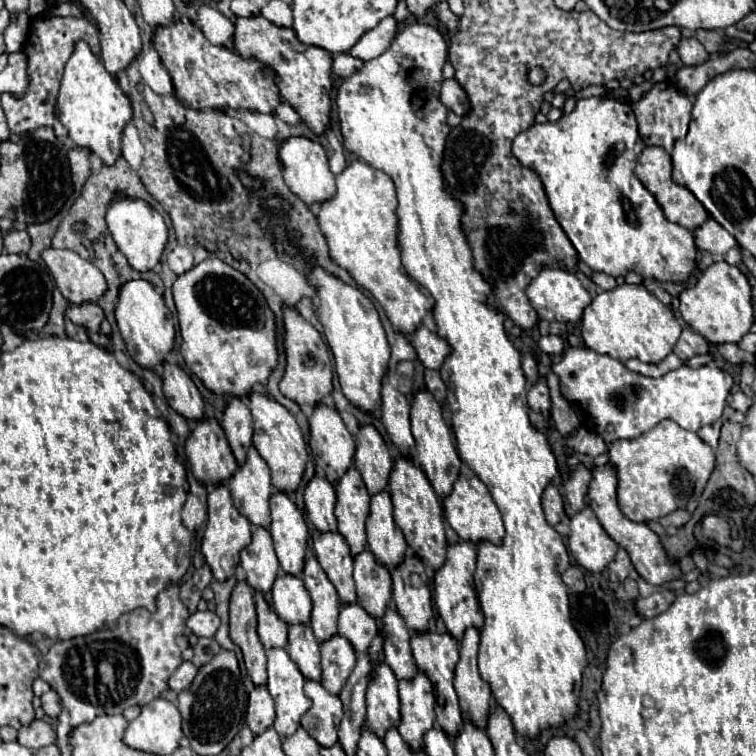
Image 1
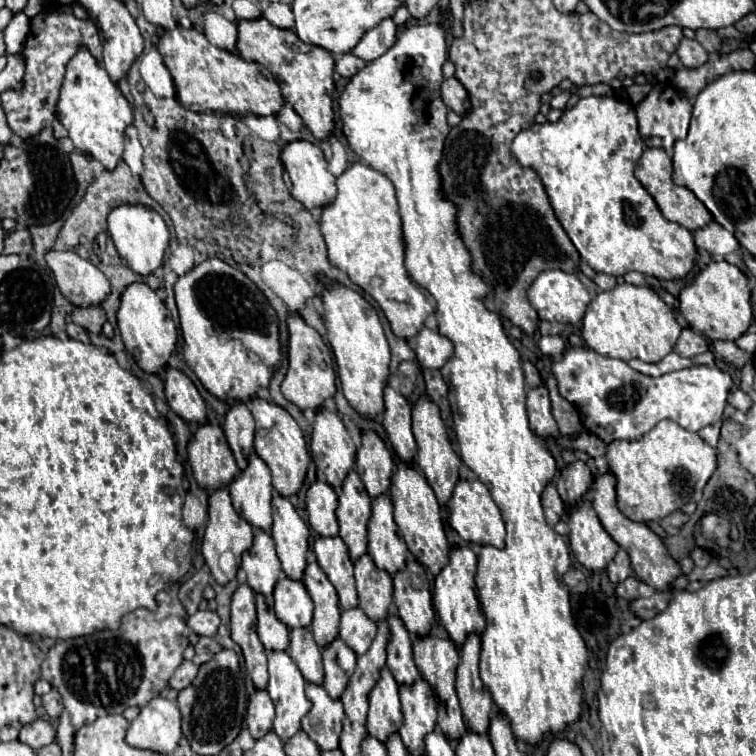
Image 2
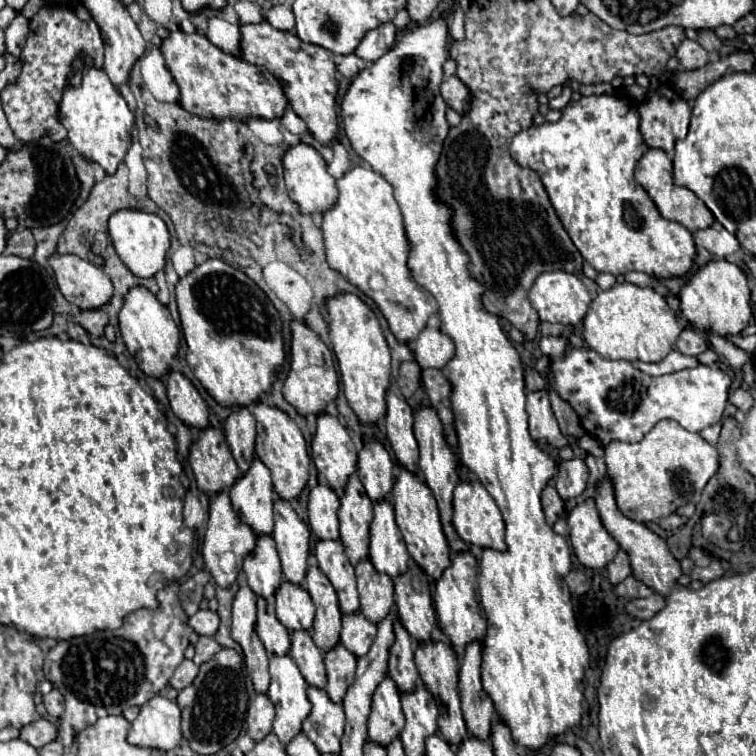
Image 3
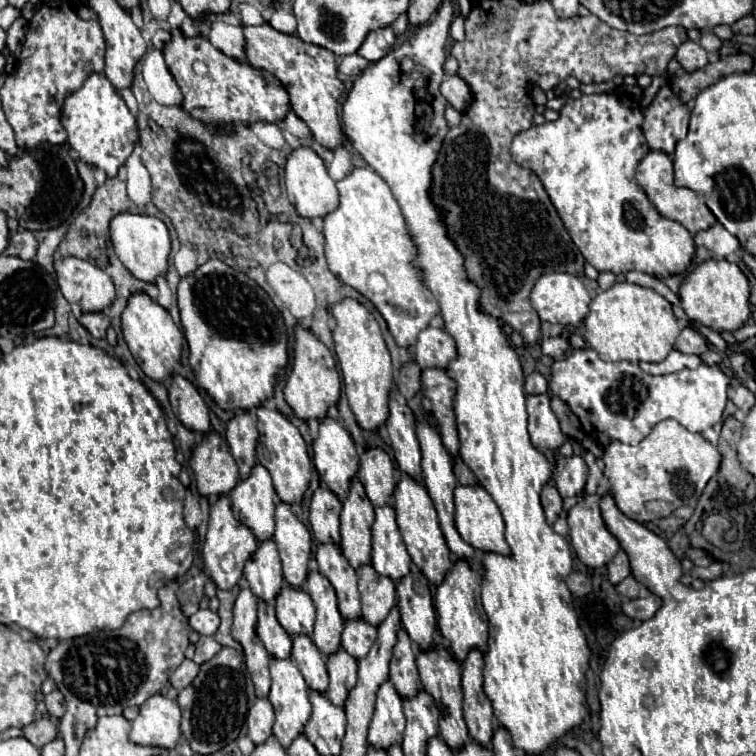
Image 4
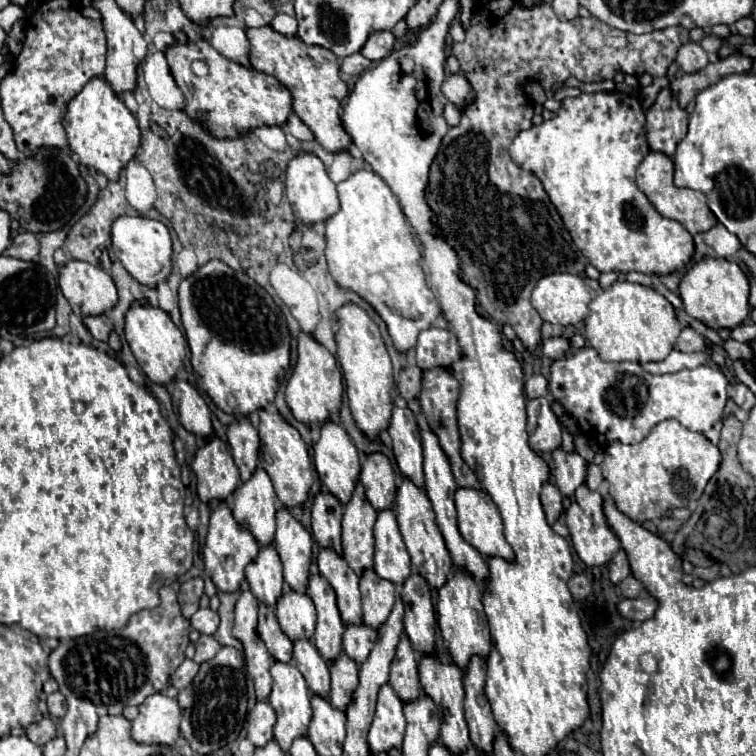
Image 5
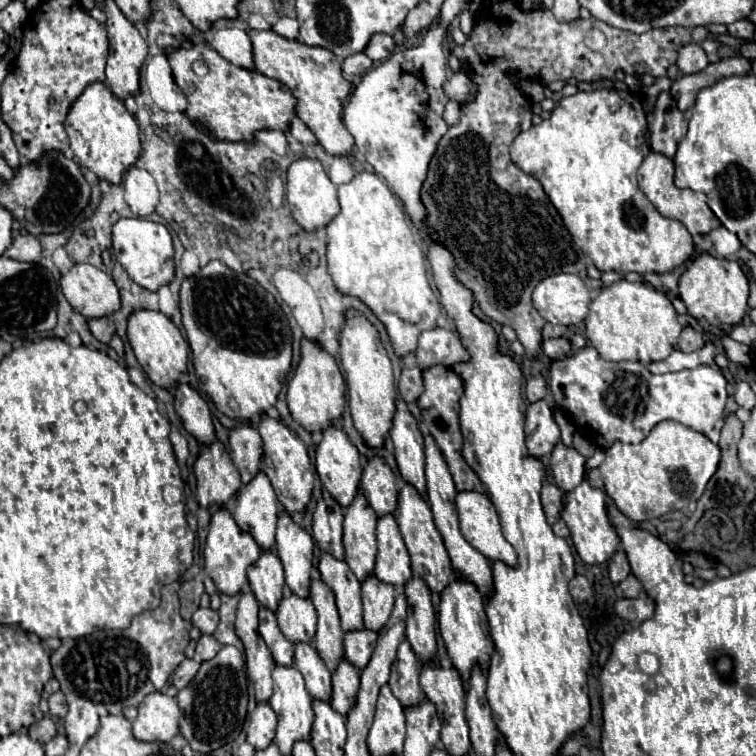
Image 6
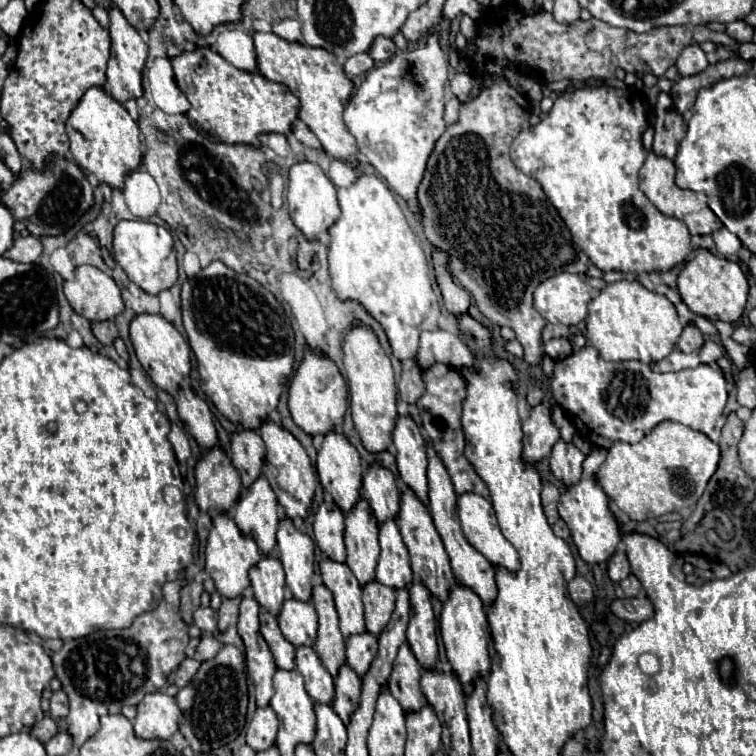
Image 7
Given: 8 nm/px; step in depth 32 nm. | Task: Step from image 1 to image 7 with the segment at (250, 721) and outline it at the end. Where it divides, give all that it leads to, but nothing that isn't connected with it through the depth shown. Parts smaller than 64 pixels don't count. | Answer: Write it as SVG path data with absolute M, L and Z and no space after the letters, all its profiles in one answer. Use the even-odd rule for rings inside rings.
M270 706L256 708L252 722L248 726L248 732L246 732L246 742L256 752L268 750L270 746L274 746L276 732L278 732L278 718L276 718L274 710Z

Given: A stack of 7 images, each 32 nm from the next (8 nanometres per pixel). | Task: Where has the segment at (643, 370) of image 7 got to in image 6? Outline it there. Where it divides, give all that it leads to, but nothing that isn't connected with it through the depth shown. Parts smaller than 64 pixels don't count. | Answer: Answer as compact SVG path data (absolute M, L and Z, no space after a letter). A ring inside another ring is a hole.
M584 346L574 356L552 362L550 370L550 390L556 404L568 412L574 420L578 432L598 448L608 448L612 442L620 440L626 444L642 442L648 432L662 420L676 420L696 432L710 432L714 424L722 418L726 406L726 378L714 366L700 366L694 370L680 370L674 374L650 374L640 362L606 362L598 356L596 348Z

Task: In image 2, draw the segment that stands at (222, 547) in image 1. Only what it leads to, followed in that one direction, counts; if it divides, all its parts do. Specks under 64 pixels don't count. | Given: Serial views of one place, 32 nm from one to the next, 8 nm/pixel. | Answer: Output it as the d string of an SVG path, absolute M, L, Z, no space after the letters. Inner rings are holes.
M218 488L218 490L214 490L208 496L208 514L210 514L210 520L208 520L204 542L202 542L202 556L204 556L206 564L208 564L214 580L218 584L226 584L230 580L230 576L220 570L218 558L220 558L220 554L224 554L224 552L230 550L236 556L236 560L240 560L242 552L252 546L252 526L234 510L230 494L228 494L228 488Z

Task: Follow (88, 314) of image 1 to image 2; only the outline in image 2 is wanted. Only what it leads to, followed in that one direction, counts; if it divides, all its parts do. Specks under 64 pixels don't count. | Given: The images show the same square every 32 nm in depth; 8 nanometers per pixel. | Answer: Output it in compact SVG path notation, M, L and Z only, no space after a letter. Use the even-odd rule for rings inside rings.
M90 306L90 308L74 308L70 318L72 318L74 324L86 328L88 332L100 334L102 324L106 320L106 314L104 314L104 310L100 306Z

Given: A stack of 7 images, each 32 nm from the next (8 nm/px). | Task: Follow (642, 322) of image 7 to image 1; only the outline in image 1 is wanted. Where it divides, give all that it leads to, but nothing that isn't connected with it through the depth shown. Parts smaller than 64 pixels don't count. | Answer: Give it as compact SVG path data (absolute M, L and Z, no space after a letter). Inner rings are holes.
M622 284L614 290L600 292L590 306L584 308L582 316L582 340L586 346L622 362L638 358L646 364L660 364L660 360L672 352L680 332L682 328L672 308L658 302L642 284Z

